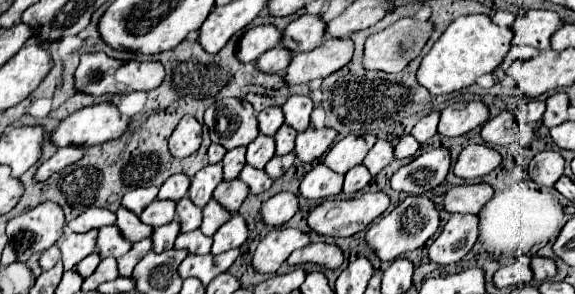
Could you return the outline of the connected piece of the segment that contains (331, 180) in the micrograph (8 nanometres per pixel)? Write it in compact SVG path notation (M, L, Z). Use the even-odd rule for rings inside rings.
M316 164L300 184L300 196L308 200L320 200L320 198L334 198L342 192L344 176L330 170L326 164Z

